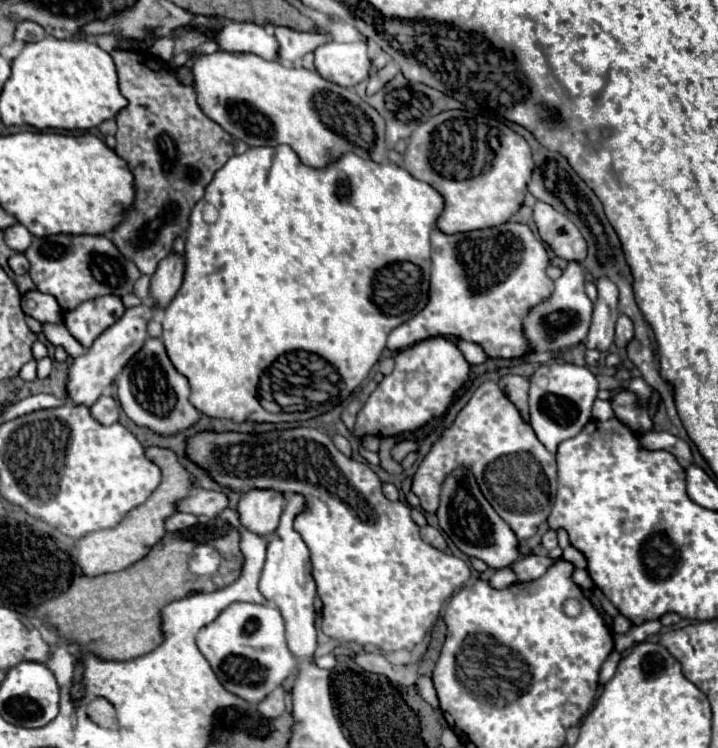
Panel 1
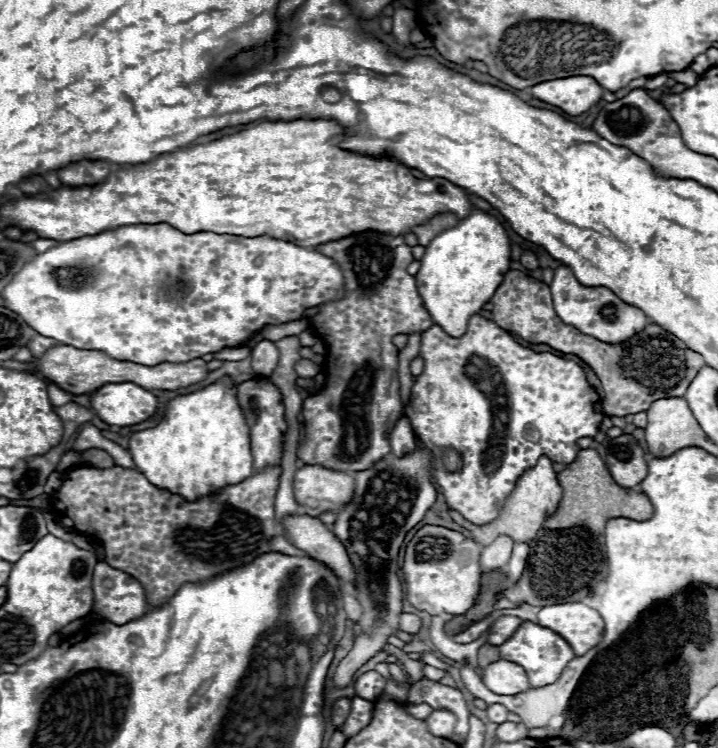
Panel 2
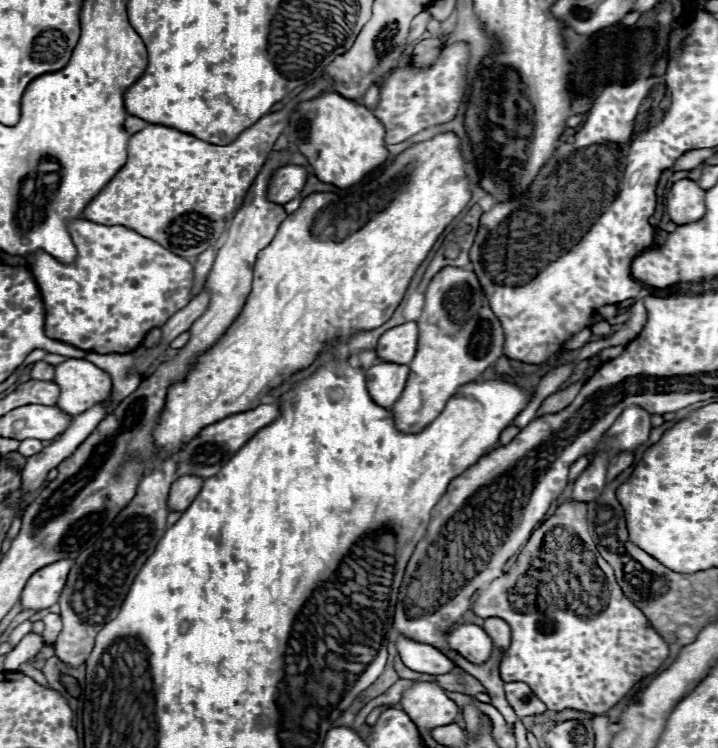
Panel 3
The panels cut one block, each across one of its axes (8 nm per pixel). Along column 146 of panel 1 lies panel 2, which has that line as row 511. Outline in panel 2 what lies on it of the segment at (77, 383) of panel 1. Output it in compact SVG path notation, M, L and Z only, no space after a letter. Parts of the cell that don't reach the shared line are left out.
M304 464L294 476L294 498L310 516L320 516L326 510L338 512L350 502L354 478L318 464Z

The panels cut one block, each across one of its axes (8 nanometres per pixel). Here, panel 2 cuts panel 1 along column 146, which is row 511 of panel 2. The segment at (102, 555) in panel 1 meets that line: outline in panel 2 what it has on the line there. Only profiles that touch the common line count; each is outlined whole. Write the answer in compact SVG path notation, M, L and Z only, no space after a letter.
M540 456L538 462L528 468L518 480L516 480L516 486L512 490L512 494L504 500L504 506L498 514L496 520L492 520L490 524L484 524L484 526L476 526L472 522L468 522L460 512L456 510L448 510L450 516L454 518L454 522L458 522L460 526L464 526L466 530L472 532L474 540L480 544L480 546L486 546L488 542L494 542L496 536L500 534L508 534L512 540L516 542L532 542L536 532L542 528L544 520L558 508L558 502L562 498L562 486L556 478L556 472L552 468L552 460L546 458L546 456Z

